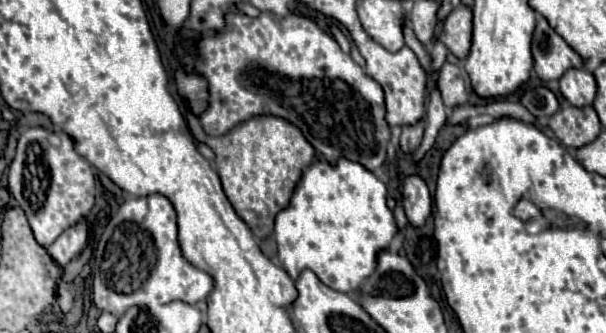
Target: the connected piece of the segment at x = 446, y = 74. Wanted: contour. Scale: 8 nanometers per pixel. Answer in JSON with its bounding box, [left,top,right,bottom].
[439,62,467,106]

